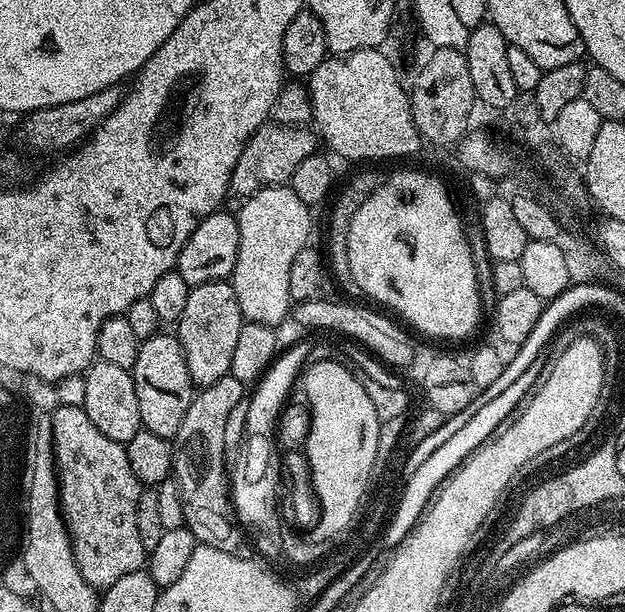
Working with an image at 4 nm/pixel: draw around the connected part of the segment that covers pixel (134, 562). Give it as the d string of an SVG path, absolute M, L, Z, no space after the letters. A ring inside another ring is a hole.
M59 405L50 414L52 417L52 445L55 447L55 470L58 476L58 500L61 504L63 517L67 521L67 530L71 533L71 548L75 554L77 569L81 569L81 575L85 577L85 581L89 581L91 587L105 589L109 585L113 585L113 581L125 577L125 573L133 573L144 566L145 552L141 545L141 533L137 533L137 501L141 494L141 484L139 478L133 473L133 469L129 469L126 446L117 441L109 441L109 437L105 437L105 433L101 433L101 429L97 429L97 425L93 425L93 421L89 421L82 406L64 407Z

